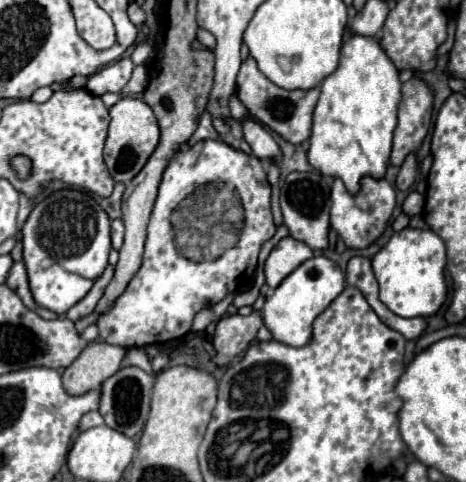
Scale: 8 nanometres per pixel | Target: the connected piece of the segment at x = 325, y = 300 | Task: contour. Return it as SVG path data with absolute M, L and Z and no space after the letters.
M312 257L304 261L298 269L294 269L274 291L272 297L266 299L262 309L262 317L272 337L284 345L304 347L312 339L312 323L314 319L344 291L346 275L344 271L328 257Z

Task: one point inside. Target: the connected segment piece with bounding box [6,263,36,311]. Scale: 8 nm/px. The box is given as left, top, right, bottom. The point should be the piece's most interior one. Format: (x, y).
(17, 280)

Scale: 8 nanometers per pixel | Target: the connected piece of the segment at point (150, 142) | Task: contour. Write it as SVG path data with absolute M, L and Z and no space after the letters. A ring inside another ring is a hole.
M122 97L114 107L110 107L110 117L112 121L104 147L104 161L116 183L130 183L154 153L160 141L160 127L152 109L142 99L134 97Z

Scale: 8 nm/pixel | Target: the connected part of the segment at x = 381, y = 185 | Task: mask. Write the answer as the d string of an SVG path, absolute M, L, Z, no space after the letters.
M366 177L358 195L350 195L340 179L334 179L330 193L330 225L348 249L366 249L370 247L386 229L392 209L396 205L394 187L386 179Z

